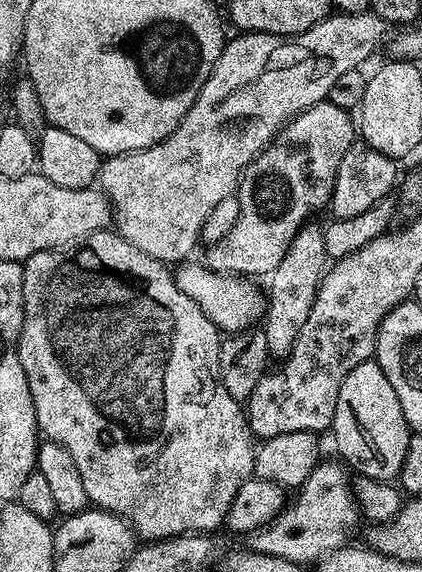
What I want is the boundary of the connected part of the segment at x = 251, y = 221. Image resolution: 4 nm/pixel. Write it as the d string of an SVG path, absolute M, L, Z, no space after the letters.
M327 99L293 117L272 138L272 142L245 167L234 194L240 200L238 223L230 227L230 235L226 235L218 243L207 246L208 268L216 273L249 279L272 274L278 263L282 263L282 255L286 255L286 247L290 247L294 235L298 235L300 228L311 218L308 216L331 202L332 180L336 177L338 163L357 137L358 129L354 124L353 114L342 107L334 107L334 103Z

